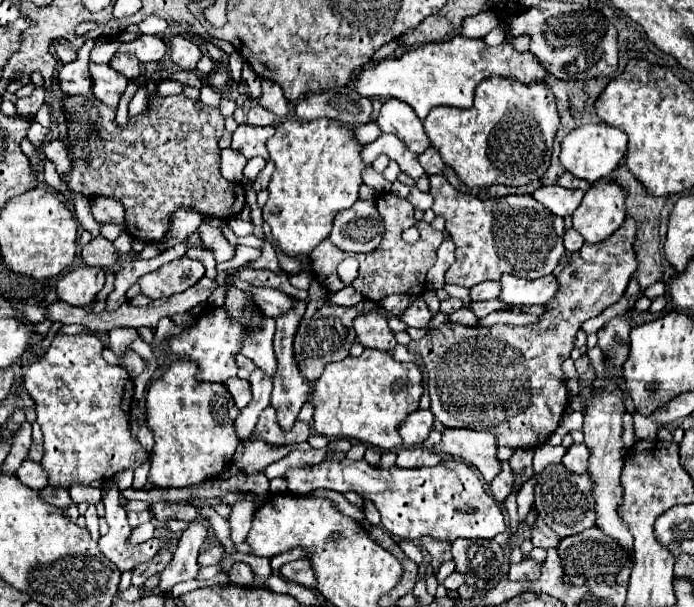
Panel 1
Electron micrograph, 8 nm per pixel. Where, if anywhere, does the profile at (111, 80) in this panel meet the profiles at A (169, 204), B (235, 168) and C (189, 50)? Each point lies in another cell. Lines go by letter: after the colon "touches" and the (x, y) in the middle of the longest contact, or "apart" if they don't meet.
A: touches (105, 104)
B: apart
C: apart

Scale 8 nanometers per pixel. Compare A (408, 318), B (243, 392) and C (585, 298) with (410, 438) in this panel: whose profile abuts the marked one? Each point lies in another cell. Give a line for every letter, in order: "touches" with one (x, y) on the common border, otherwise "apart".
A: apart
B: apart
C: touches (433, 415)

